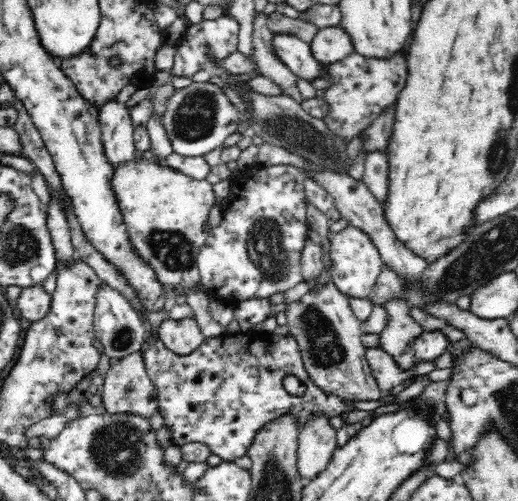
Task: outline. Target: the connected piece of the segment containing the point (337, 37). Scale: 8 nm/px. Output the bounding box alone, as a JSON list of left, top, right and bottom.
[310,24,356,65]

